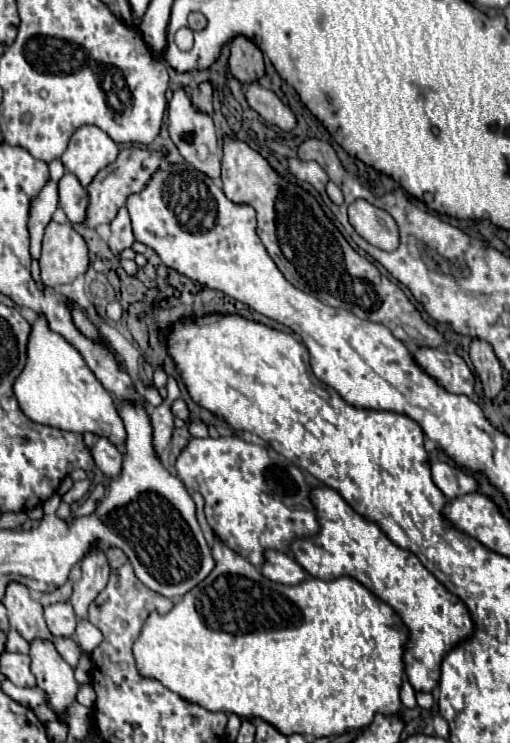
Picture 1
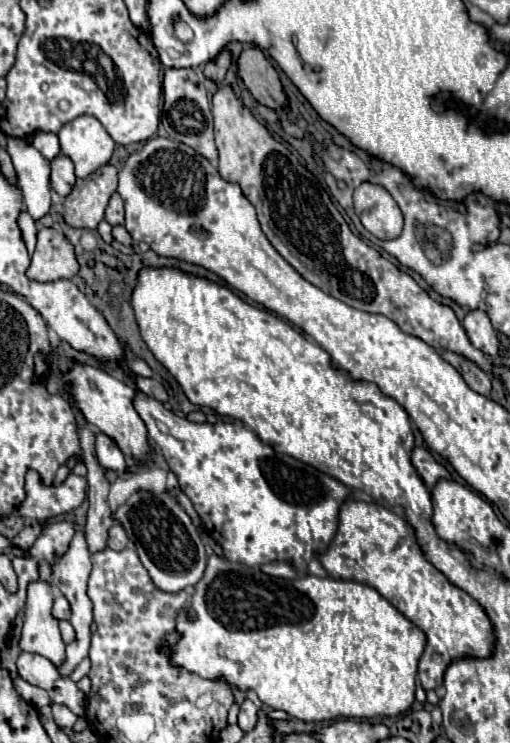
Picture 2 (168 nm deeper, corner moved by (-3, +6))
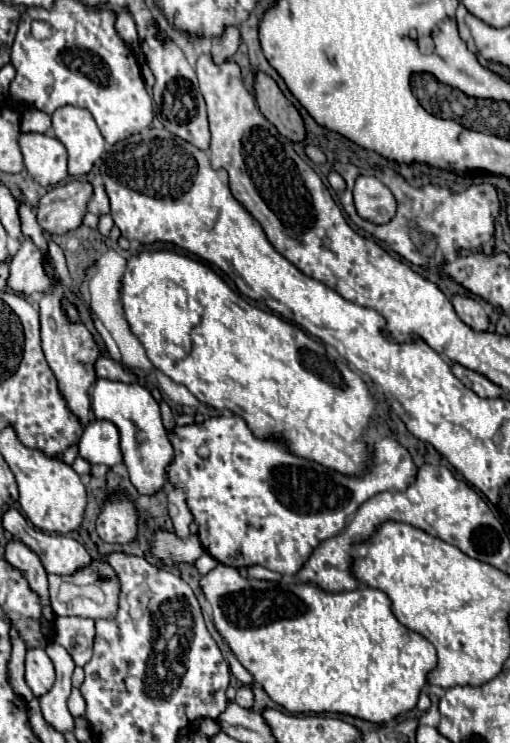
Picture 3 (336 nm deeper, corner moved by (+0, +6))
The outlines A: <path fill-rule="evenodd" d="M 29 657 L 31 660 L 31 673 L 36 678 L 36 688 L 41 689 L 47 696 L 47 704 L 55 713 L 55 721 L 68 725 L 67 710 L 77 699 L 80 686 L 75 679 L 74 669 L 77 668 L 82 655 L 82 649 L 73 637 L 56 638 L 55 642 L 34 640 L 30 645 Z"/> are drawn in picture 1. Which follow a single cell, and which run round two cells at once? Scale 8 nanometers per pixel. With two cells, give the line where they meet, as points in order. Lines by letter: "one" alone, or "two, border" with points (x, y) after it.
A: two, border (54, 643), (56, 651), (74, 668)

